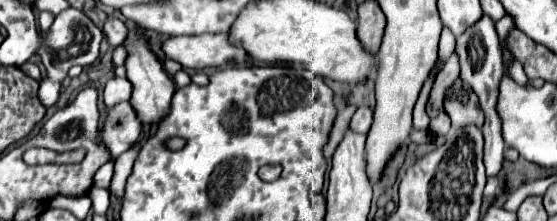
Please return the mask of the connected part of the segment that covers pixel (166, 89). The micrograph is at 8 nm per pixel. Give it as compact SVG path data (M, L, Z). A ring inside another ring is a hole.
M130 32L124 46L128 50L126 76L134 86L132 96L158 94L158 98L150 100L150 104L154 104L154 106L168 104L168 108L170 108L170 100L174 94L174 82L162 70L162 64L150 50L146 38Z

